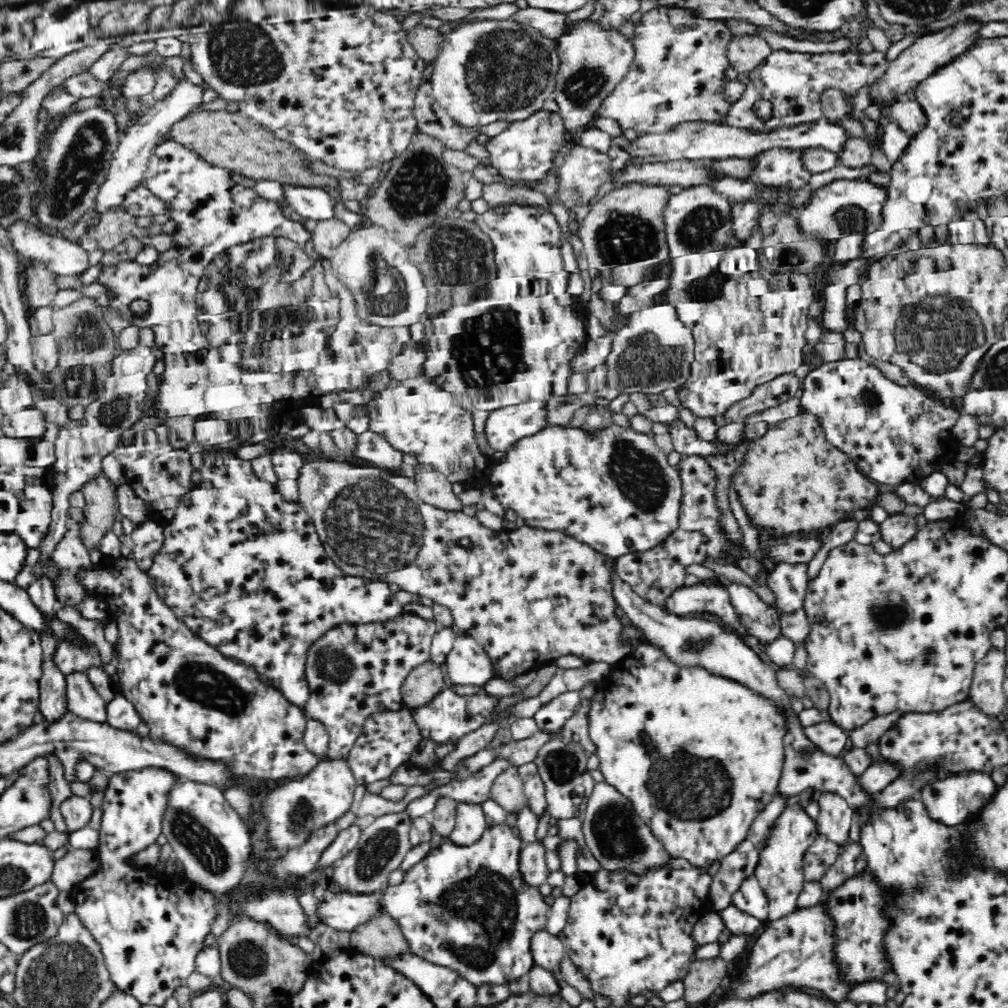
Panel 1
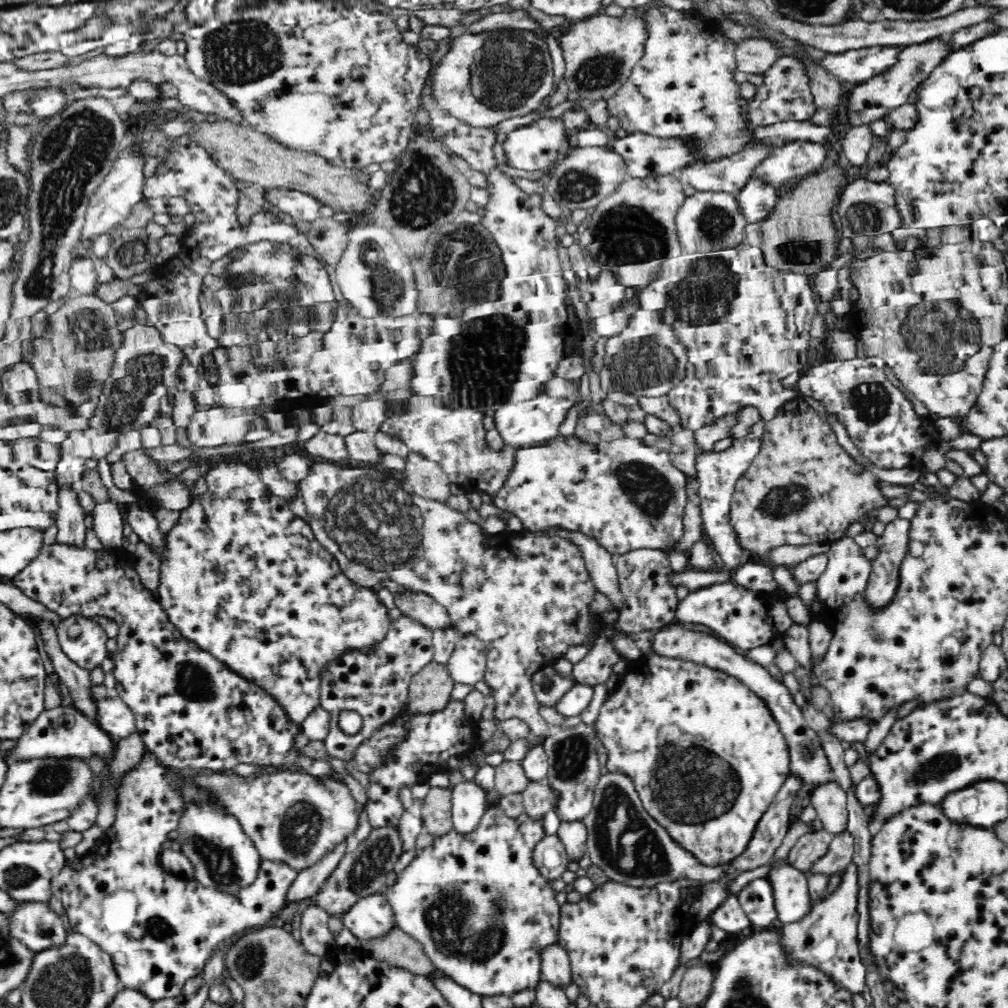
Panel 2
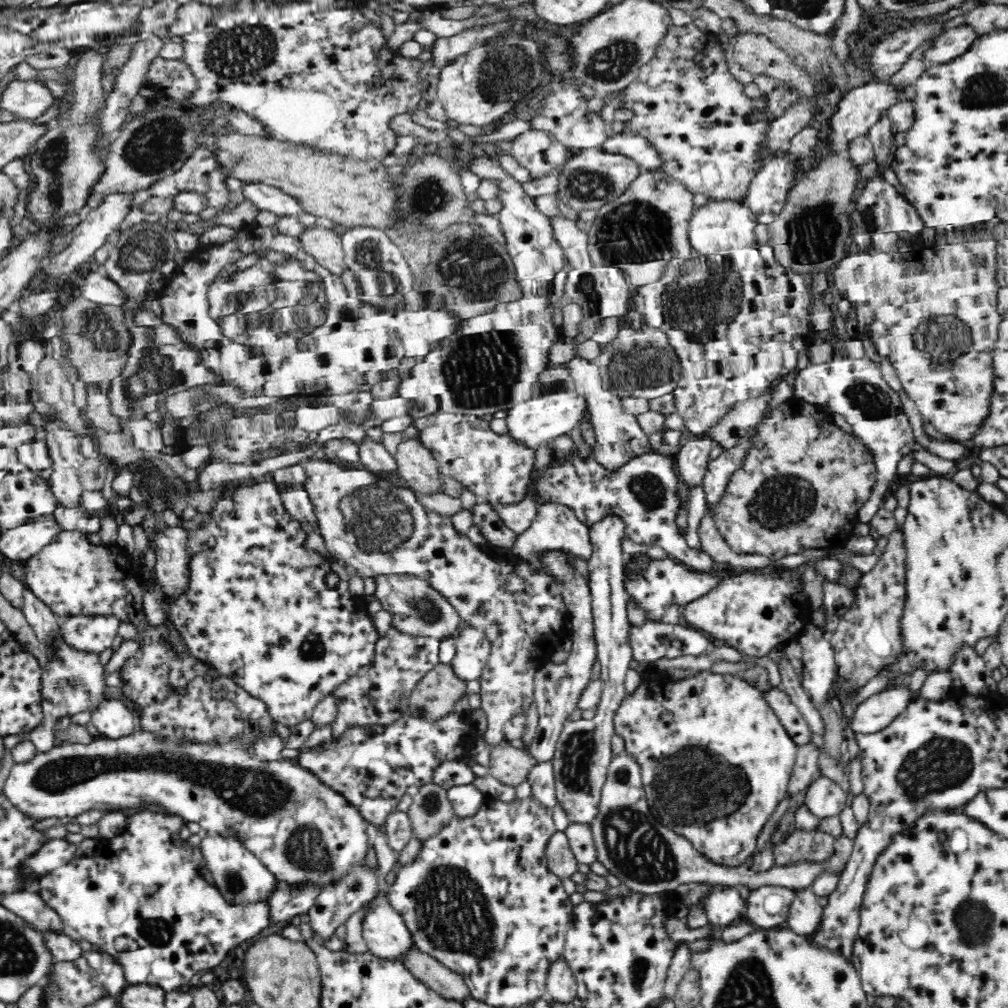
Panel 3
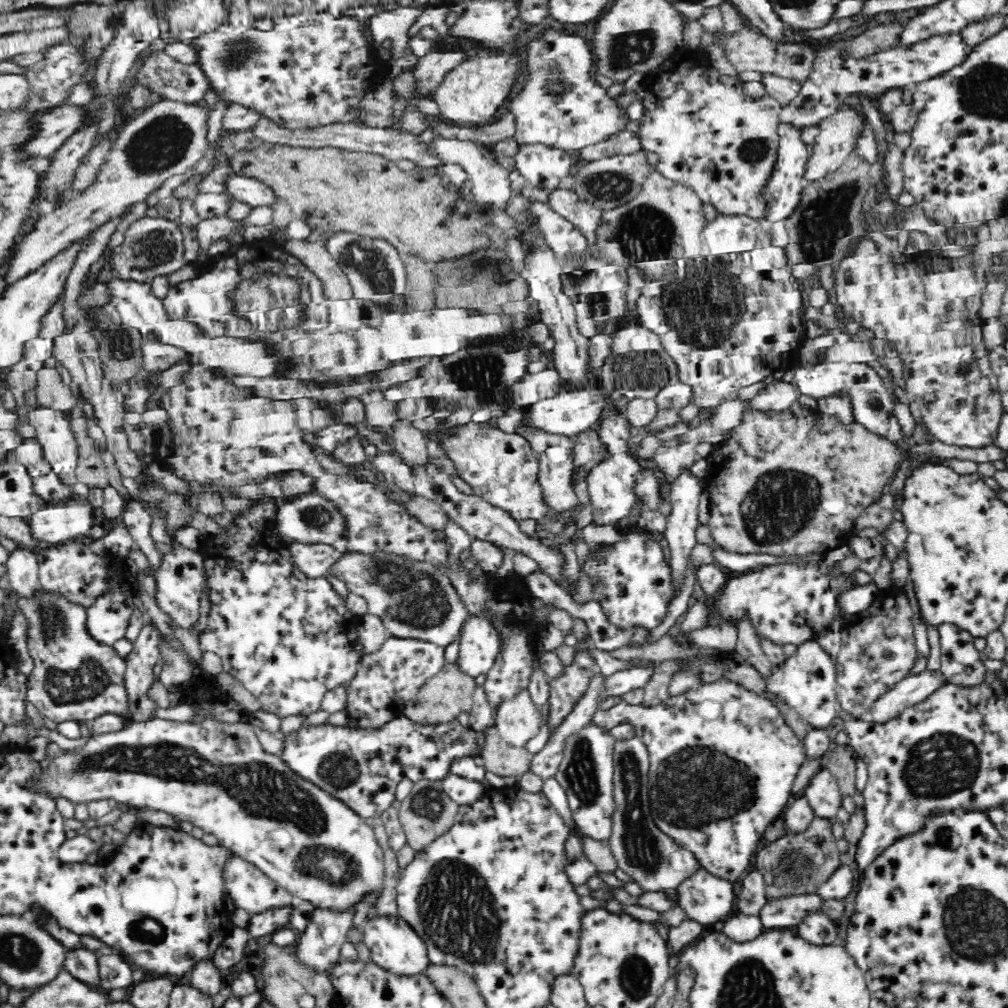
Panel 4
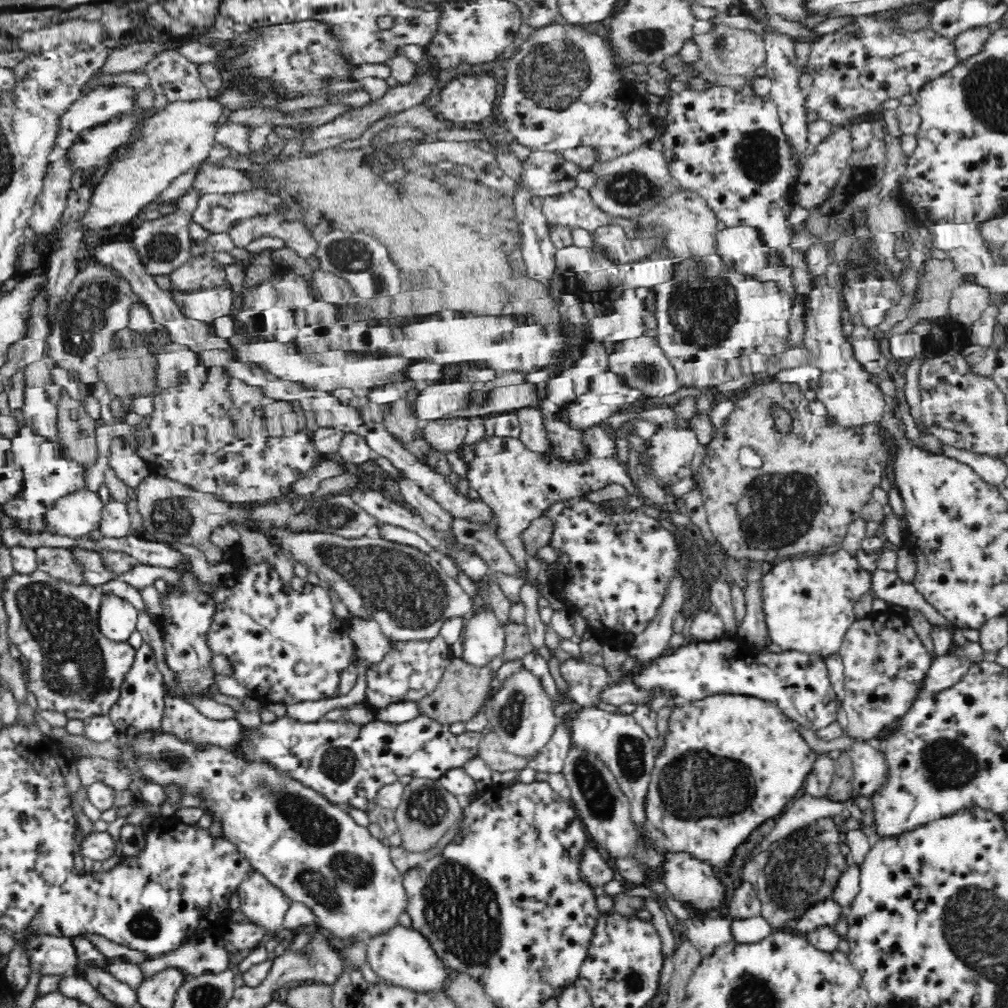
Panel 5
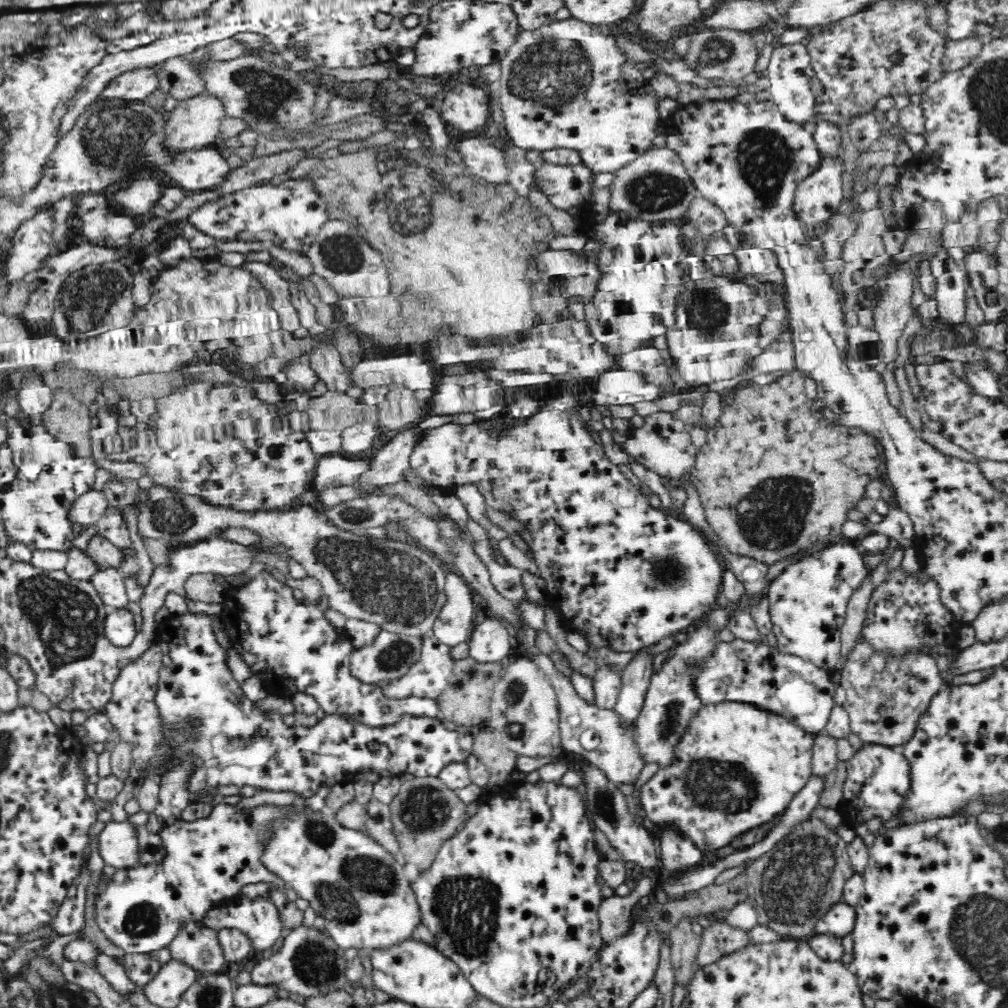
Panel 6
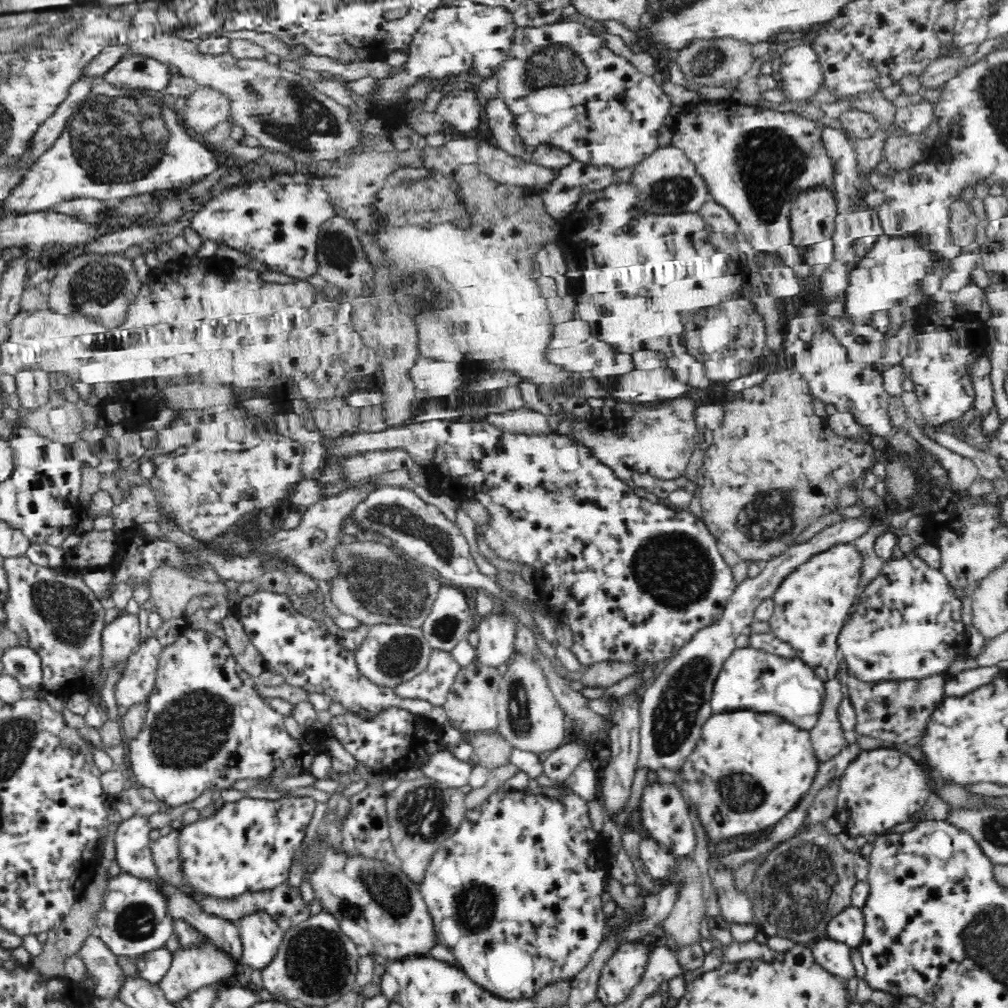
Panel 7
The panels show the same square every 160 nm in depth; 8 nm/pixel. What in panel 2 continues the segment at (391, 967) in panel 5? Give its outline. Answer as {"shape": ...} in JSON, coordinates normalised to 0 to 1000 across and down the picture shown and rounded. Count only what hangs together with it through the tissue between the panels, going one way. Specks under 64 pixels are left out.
{"shape":[[[381,887],[359,891],[339,907],[339,914],[356,933],[381,931],[393,920],[391,902]]]}

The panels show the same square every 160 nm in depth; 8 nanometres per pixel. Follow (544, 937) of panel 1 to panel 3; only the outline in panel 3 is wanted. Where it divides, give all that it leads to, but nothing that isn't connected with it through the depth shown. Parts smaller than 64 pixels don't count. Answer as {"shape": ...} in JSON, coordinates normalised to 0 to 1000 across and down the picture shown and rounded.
{"shape":[[[562,952],[546,956],[544,970],[542,972],[541,989],[556,996],[566,996],[572,988],[572,972]]]}

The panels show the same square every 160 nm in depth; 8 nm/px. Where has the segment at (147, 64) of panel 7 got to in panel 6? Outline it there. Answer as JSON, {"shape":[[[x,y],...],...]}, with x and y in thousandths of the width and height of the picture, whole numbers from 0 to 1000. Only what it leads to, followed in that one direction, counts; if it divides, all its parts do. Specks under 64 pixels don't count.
{"shape":[[[152,66],[125,68],[107,81],[99,96],[105,98],[144,99],[159,85],[157,72]]]}

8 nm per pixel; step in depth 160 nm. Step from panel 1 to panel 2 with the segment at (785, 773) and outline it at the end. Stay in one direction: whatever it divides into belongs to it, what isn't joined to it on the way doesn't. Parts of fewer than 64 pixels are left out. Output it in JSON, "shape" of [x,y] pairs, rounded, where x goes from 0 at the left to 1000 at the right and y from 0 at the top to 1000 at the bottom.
{"shape":[[[668,620],[654,623],[648,627],[644,642],[640,645],[640,651],[650,649],[661,653],[674,653],[685,655],[714,665],[736,676],[744,685],[747,685],[764,703],[769,715],[773,718],[784,743],[784,768],[794,769],[802,782],[810,780],[826,772],[823,769],[823,760],[816,745],[814,734],[811,728],[801,719],[794,700],[788,696],[784,685],[753,659],[743,656],[733,645],[724,642],[719,636],[710,634],[697,627],[681,625],[677,621]]]}

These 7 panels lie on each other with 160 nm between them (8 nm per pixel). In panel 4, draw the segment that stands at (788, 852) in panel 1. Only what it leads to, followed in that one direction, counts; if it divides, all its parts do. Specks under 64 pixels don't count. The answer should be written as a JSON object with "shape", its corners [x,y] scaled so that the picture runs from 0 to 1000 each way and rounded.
{"shape":[[[817,905],[803,907],[789,920],[789,924],[800,935],[809,938],[822,938],[832,936],[831,920]]]}

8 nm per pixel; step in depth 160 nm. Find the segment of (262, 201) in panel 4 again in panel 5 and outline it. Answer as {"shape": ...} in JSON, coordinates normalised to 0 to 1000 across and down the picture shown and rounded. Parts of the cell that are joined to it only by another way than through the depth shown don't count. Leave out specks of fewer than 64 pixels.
{"shape":[[[214,161],[198,162],[195,166],[189,185],[195,192],[228,192],[252,186],[252,182],[239,168],[222,167]]]}

